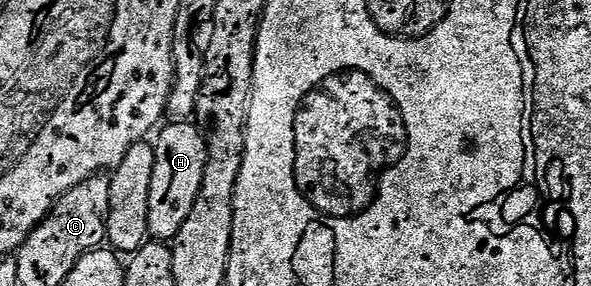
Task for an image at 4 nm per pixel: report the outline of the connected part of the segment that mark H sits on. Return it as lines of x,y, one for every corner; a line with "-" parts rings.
174,121
169,124
171,127
163,126
156,135
158,143
153,144
156,169
152,177
148,223
150,225
150,235
158,241
172,241
176,238
184,225
184,221
188,221
204,185
206,166
210,163
210,148
207,136
205,134
201,135
192,124
193,122
190,121

